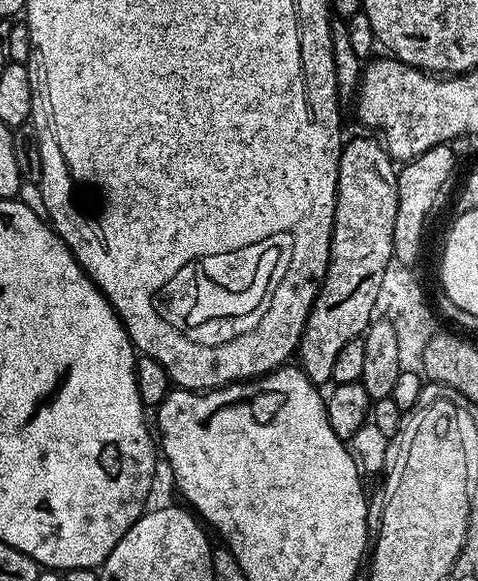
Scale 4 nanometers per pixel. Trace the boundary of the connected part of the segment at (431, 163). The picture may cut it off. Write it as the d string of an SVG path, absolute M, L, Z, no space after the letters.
M439 144L426 154L407 161L399 169L396 181L398 182L398 218L394 218L394 259L409 266L415 265L420 256L420 247L424 244L424 223L440 196L440 191L448 184L452 171L458 165L458 159L449 148L449 145Z

